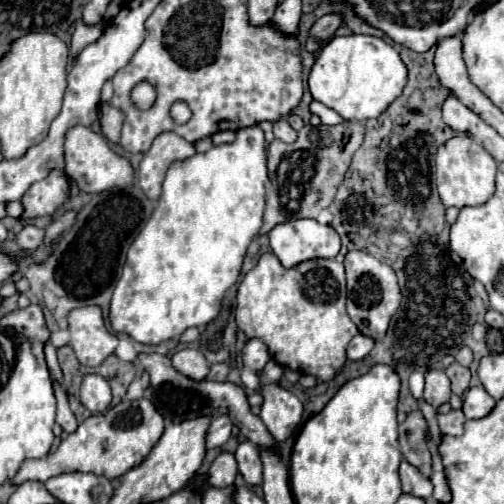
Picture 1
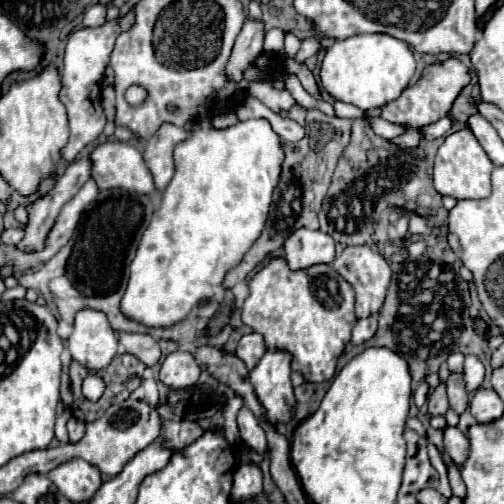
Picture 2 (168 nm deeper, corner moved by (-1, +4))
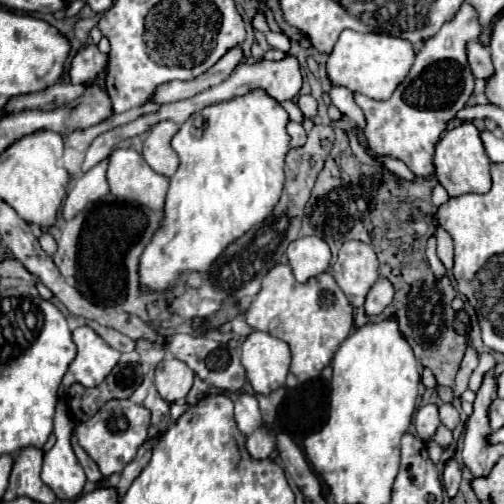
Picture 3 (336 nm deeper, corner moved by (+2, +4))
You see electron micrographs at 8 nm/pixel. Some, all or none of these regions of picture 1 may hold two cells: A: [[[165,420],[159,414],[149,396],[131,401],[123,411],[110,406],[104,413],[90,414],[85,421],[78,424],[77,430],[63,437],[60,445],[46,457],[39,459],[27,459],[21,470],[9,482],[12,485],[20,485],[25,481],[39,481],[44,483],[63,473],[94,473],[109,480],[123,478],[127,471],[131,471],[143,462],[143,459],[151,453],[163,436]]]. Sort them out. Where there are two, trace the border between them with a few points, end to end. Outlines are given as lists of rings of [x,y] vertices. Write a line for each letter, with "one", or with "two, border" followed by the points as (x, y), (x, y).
A: one

